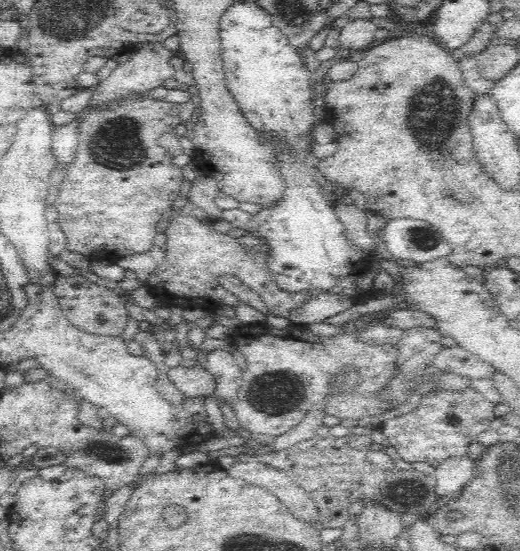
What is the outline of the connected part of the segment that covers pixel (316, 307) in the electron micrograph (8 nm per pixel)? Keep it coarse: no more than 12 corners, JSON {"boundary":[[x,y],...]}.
{"boundary":[[323,291],[290,320],[307,326],[353,306],[349,295]]}

